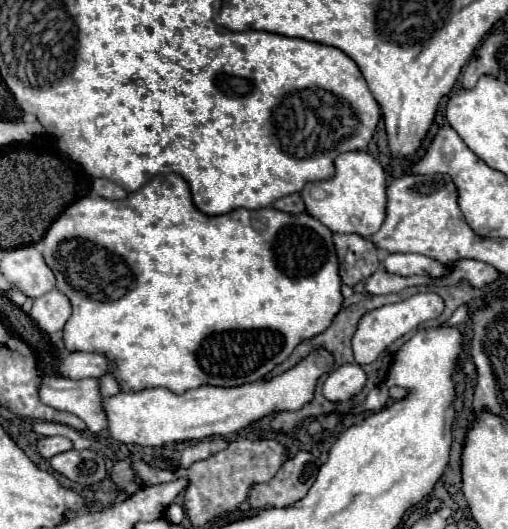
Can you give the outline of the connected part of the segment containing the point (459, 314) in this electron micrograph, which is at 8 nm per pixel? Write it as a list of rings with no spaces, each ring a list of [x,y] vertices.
[[[462,305],[455,310],[448,322],[444,322],[442,326],[458,326],[465,323],[469,318],[469,313],[472,310],[467,305]]]

